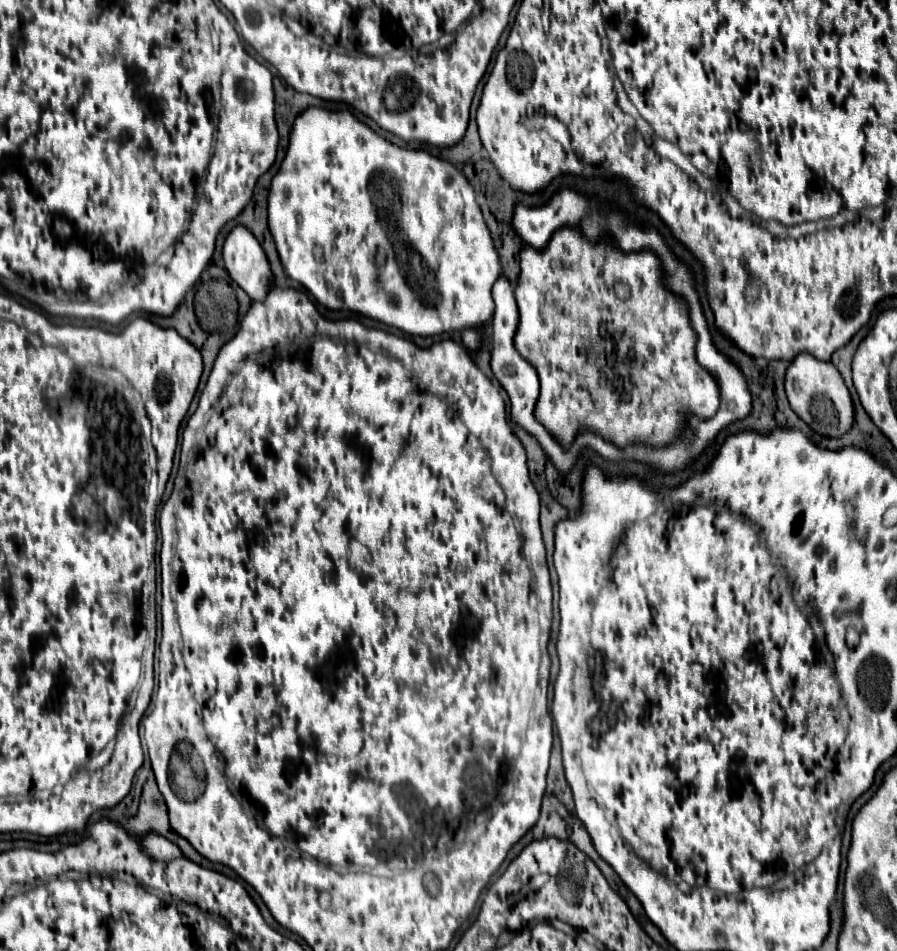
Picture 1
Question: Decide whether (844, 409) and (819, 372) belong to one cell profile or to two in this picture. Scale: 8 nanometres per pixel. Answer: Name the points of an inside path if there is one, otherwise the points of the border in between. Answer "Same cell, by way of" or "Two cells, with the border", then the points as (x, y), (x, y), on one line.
Same cell, by way of (839, 401), (822, 386)

